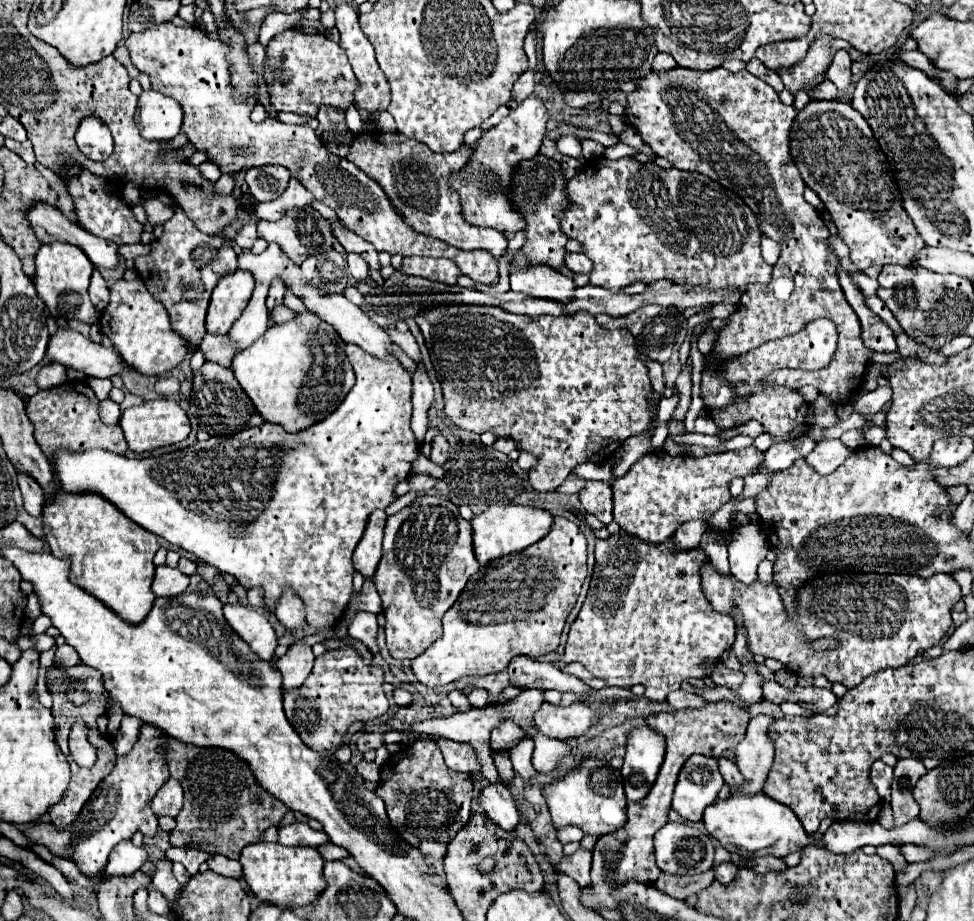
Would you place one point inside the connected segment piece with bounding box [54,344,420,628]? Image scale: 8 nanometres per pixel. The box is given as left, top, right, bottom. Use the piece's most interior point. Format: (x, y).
(304, 498)

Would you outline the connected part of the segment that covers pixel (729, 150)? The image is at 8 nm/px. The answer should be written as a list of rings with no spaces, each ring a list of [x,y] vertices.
[[[676,66],[666,72],[648,72],[646,76],[636,80],[636,90],[628,94],[628,106],[624,112],[628,124],[638,130],[642,140],[654,150],[656,156],[670,160],[678,170],[686,172],[700,172],[704,176],[710,176],[712,180],[720,182],[724,188],[730,188],[734,194],[742,196],[742,200],[752,208],[752,212],[758,216],[758,228],[764,236],[776,240],[782,248],[782,254],[774,266],[772,280],[768,284],[750,284],[748,292],[742,294],[738,302],[738,310],[728,318],[730,324],[720,330],[720,336],[714,342],[714,352],[722,358],[736,358],[752,348],[756,348],[756,340],[774,340],[784,338],[788,334],[794,334],[804,328],[810,320],[816,318],[828,318],[838,328],[838,348],[830,360],[828,366],[806,372],[806,370],[778,370],[774,372],[764,384],[766,386],[788,386],[788,388],[800,388],[806,384],[812,384],[820,390],[820,394],[826,394],[836,404],[850,402],[862,382],[864,374],[870,362],[872,350],[868,350],[860,336],[860,320],[854,316],[854,310],[850,304],[846,304],[842,286],[838,284],[838,268],[840,258],[830,248],[830,232],[818,214],[816,208],[812,208],[804,200],[804,182],[794,166],[794,160],[790,158],[790,146],[788,146],[788,134],[790,126],[796,118],[794,106],[784,106],[778,98],[778,94],[760,78],[752,76],[748,70],[740,70],[736,74],[714,68],[708,72],[688,70],[682,66]]]

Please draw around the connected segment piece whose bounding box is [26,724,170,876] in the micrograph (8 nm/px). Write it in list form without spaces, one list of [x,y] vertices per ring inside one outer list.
[[[142,724],[140,738],[134,744],[132,752],[118,758],[114,770],[100,782],[98,790],[90,796],[86,806],[82,808],[80,818],[76,820],[76,824],[72,824],[70,832],[56,832],[52,824],[36,824],[32,830],[26,832],[26,836],[32,842],[50,848],[52,854],[70,858],[86,876],[100,874],[108,864],[112,848],[118,842],[132,838],[136,830],[146,836],[154,836],[158,832],[158,818],[150,810],[150,802],[160,790],[160,786],[170,778],[166,760],[162,760],[164,750],[160,750],[162,736],[166,736],[162,730],[150,724]]]

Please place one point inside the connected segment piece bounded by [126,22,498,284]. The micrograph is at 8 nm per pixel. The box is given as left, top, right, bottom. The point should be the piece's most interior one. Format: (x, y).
(183, 63)

